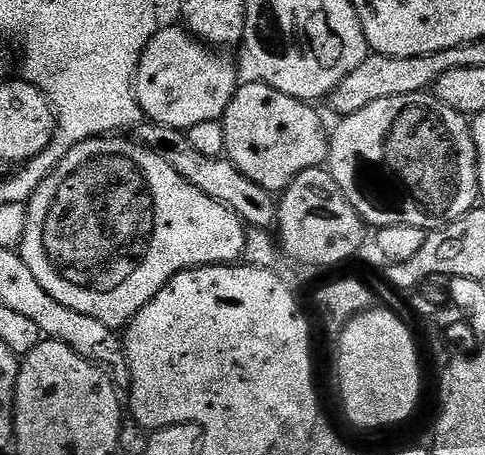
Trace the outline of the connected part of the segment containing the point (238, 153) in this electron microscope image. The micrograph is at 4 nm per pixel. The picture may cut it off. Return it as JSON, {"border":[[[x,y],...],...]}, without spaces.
{"border":[[[245,84],[235,91],[228,110],[221,118],[226,139],[225,155],[240,170],[240,174],[252,178],[256,186],[264,186],[264,190],[278,194],[304,170],[321,168],[327,163],[330,154],[328,128],[326,132],[325,126],[322,125],[322,116],[314,109],[317,107],[313,103],[292,98],[276,90],[271,84]]]}

